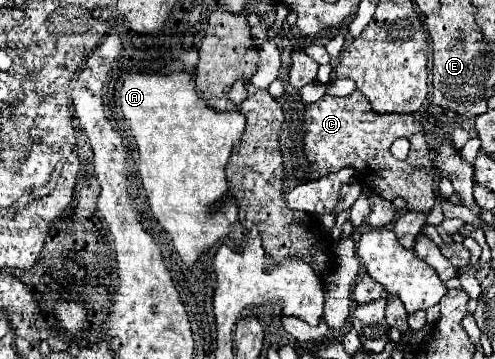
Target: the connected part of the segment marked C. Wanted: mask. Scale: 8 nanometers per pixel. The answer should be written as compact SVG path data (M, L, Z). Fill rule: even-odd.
M359 91L347 97L323 95L319 101L307 107L305 153L311 163L313 177L321 177L339 171L345 165L353 165L357 175L365 179L361 183L373 185L385 199L403 197L409 205L409 211L430 212L435 205L433 167L423 127L411 115L377 115ZM399 137L407 137L411 143L411 153L405 161L399 161L389 153L391 143Z

